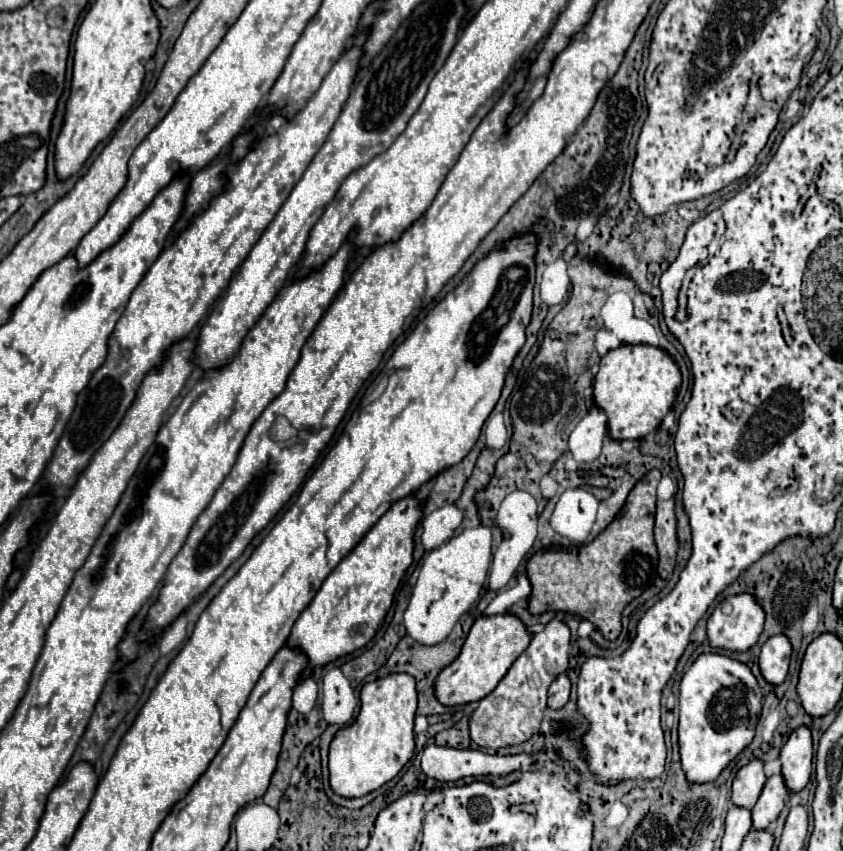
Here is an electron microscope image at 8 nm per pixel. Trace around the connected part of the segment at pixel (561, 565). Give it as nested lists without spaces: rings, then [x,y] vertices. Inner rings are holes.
[[[653,469],[649,471],[629,493],[627,503],[623,511],[615,517],[615,521],[591,543],[585,547],[569,547],[561,551],[539,551],[535,553],[527,563],[527,575],[531,581],[531,595],[529,595],[529,611],[533,615],[541,615],[545,611],[563,611],[577,615],[581,619],[591,621],[603,637],[609,641],[615,641],[621,633],[621,611],[625,605],[641,595],[645,589],[649,589],[657,577],[657,547],[653,539],[653,525],[655,525],[655,503],[657,503],[657,485],[661,479],[661,471]]]

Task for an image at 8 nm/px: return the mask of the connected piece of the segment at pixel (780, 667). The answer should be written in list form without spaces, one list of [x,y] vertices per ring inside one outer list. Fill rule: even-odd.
[[[779,633],[769,637],[759,655],[759,667],[763,677],[773,685],[783,683],[789,673],[789,661],[791,661],[791,641],[787,639],[787,635]]]

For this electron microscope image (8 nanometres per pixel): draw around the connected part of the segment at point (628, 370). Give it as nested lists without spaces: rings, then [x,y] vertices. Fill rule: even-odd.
[[[621,345],[601,357],[593,393],[595,403],[609,417],[609,433],[613,439],[643,439],[653,433],[671,411],[679,385],[681,371],[661,347]]]

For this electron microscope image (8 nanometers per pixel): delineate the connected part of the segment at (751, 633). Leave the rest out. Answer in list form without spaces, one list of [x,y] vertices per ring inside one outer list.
[[[739,593],[727,597],[707,619],[707,637],[713,647],[747,651],[763,631],[765,611],[755,595]]]

